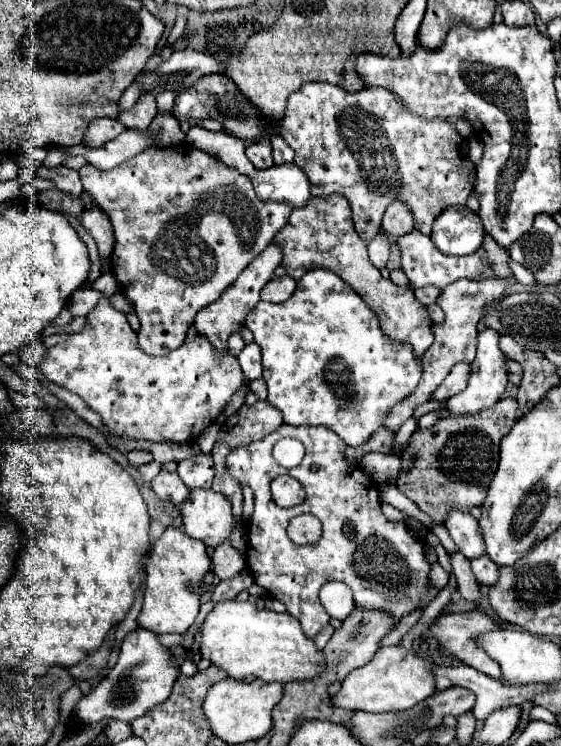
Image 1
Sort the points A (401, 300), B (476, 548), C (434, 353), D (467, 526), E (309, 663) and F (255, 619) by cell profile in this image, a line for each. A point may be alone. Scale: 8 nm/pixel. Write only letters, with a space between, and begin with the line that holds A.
A
B D
C
E F

